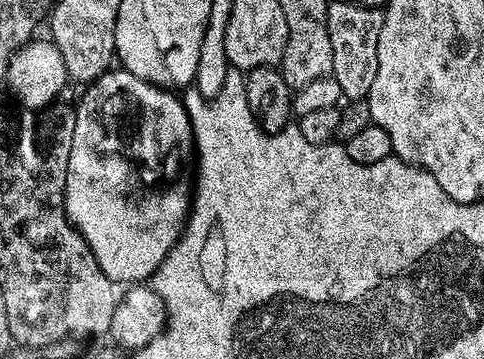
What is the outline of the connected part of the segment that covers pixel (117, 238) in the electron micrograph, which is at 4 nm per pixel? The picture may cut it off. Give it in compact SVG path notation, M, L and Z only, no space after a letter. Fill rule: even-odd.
M109 69L104 75L87 84L83 88L84 96L80 103L75 104L76 120L74 121L74 145L70 145L70 161L68 162L68 172L66 173L66 189L64 190L64 211L68 215L68 220L72 226L80 232L80 236L86 241L86 245L94 253L102 273L110 277L117 285L140 285L151 280L156 274L158 265L166 261L170 249L180 240L181 233L184 232L184 224L190 215L190 204L194 183L191 178L184 176L184 163L193 162L194 144L192 142L192 126L188 120L188 114L183 102L176 99L171 90L156 87L153 83L142 81L142 77L134 77L134 73L123 69Z

